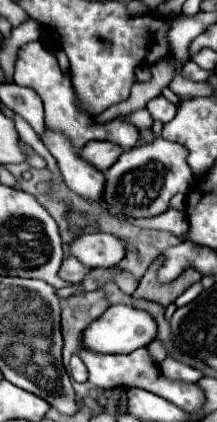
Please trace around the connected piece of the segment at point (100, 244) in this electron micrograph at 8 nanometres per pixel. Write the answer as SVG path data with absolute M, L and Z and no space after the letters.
M84 233L70 243L70 255L80 259L84 267L114 267L124 257L124 241L108 233Z

